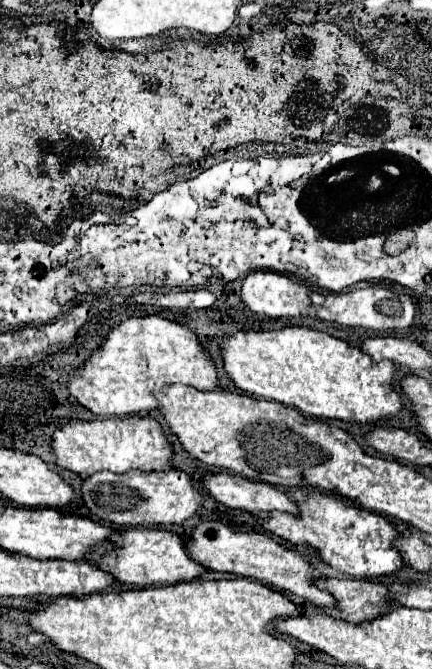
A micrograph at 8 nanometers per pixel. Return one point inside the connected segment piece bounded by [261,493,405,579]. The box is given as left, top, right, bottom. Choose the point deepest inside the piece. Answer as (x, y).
(352, 540)

